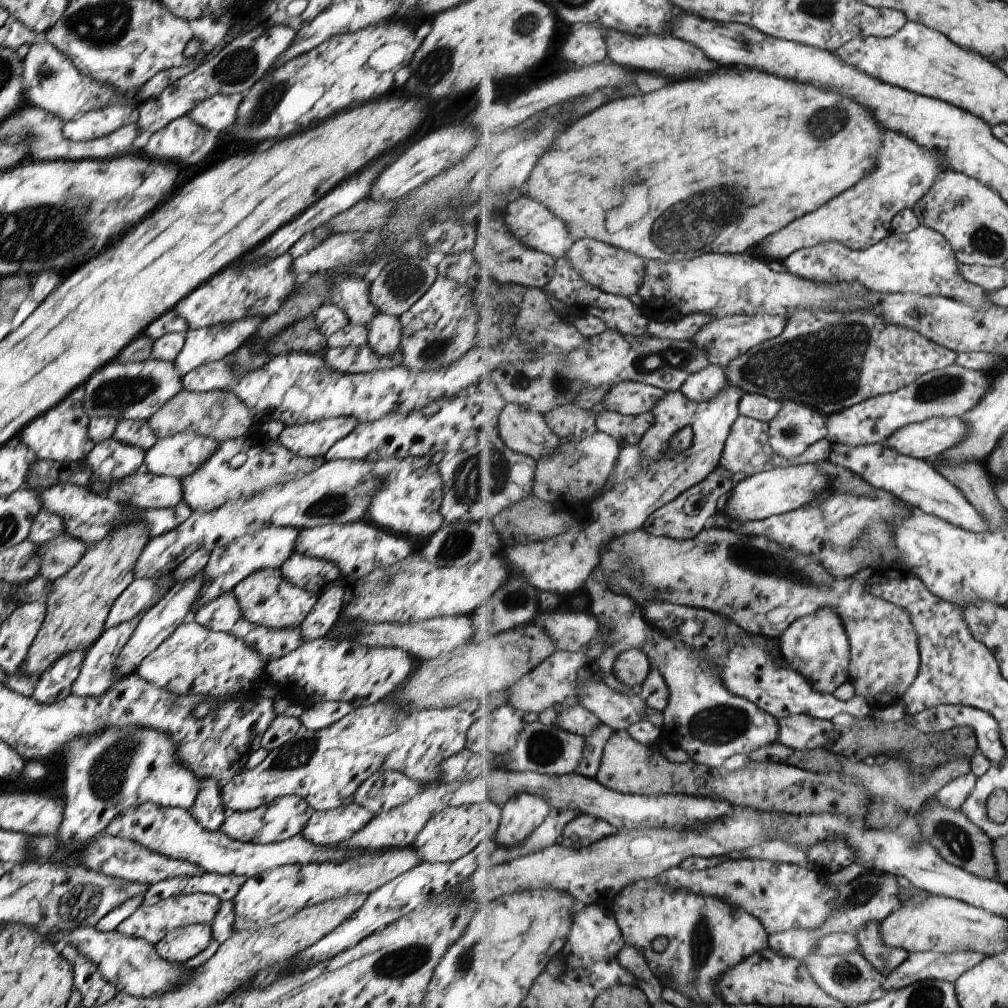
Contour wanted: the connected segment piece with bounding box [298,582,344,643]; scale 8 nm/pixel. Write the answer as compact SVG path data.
M337 583L315 597L316 603L298 626L303 643L323 638L341 615L344 588Z

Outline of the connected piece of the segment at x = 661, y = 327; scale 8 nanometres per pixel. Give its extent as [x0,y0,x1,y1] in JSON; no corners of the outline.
[648,314,714,341]

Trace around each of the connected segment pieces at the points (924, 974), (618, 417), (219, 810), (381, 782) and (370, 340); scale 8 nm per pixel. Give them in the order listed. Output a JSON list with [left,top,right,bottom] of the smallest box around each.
[[884,950,987,989],[596,408,653,447],[190,777,225,830],[352,771,423,815],[366,312,401,357]]

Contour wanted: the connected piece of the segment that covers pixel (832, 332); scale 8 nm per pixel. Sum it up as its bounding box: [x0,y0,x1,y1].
[726,306,957,416]

